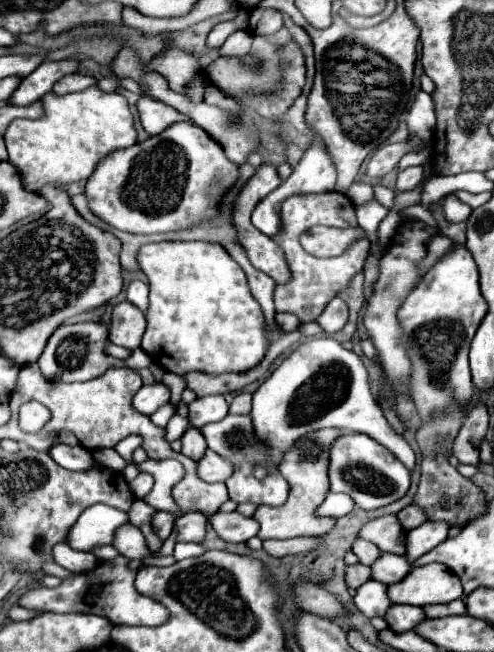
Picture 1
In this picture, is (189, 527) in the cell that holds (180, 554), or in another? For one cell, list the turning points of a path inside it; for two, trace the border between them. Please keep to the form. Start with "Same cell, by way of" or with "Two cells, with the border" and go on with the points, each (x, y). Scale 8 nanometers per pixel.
Two cells, with the border (177, 542), (203, 544)

